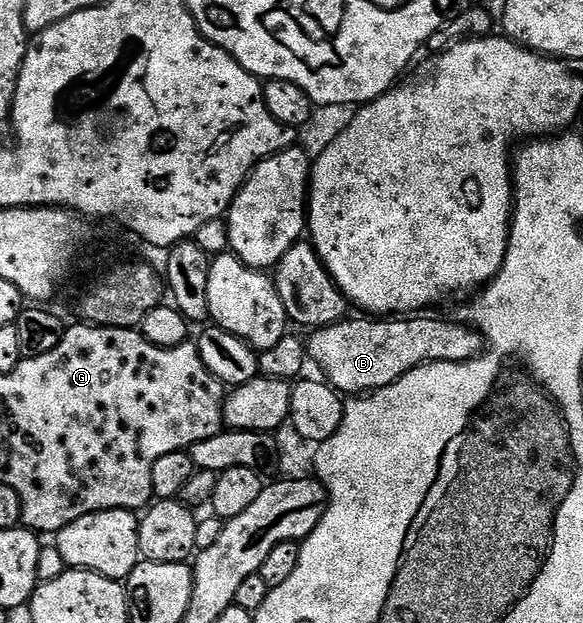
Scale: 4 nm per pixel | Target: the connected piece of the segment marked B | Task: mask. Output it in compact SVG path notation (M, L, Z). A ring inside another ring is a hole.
M347 316L331 326L322 326L313 331L306 342L306 353L320 366L325 381L346 396L361 396L385 386L392 385L417 366L427 366L430 362L467 362L478 357L484 349L483 339L477 330L461 320L445 322L442 318L422 318L426 316Z

